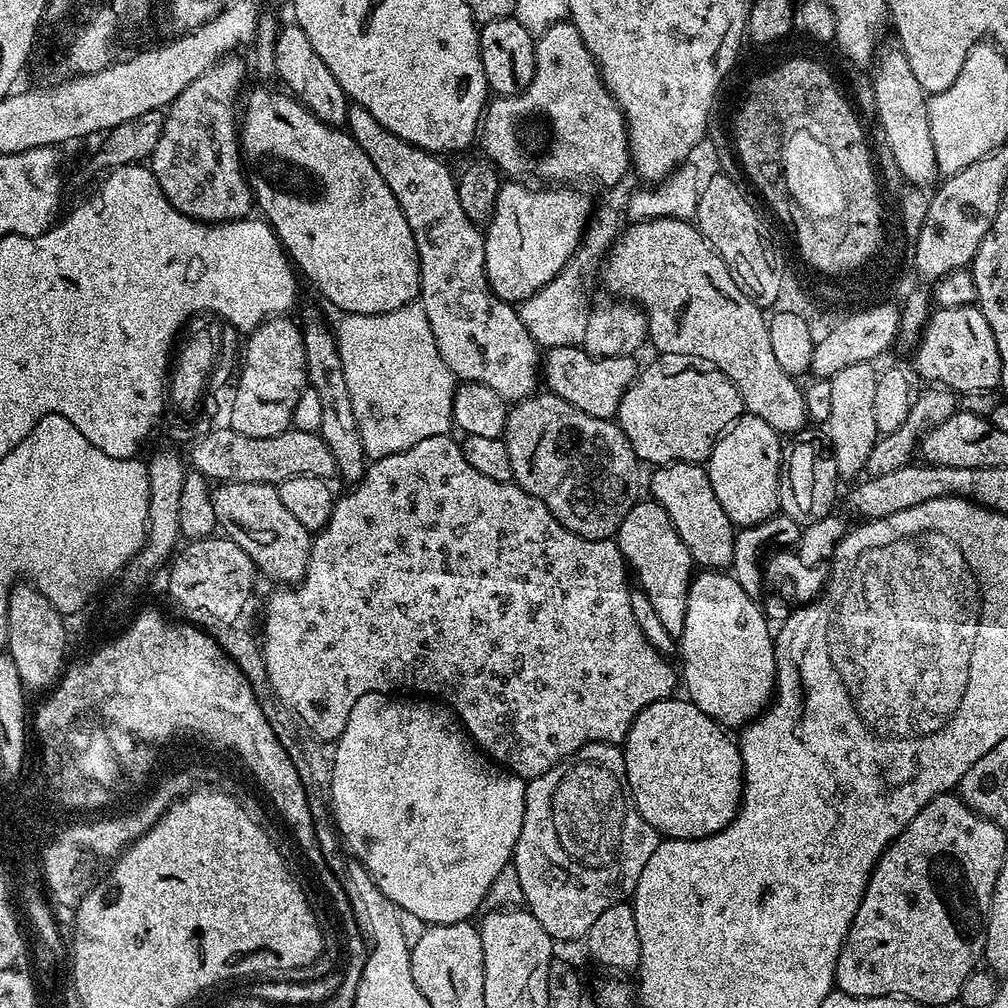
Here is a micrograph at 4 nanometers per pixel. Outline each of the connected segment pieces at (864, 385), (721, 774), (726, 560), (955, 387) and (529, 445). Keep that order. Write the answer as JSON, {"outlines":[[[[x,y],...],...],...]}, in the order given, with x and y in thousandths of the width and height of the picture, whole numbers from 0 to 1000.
{"outlines":[[[[864,360],[839,363],[824,375],[825,406],[819,428],[821,438],[825,440],[825,453],[829,456],[829,470],[834,477],[848,477],[853,472],[852,468],[856,469],[860,465],[863,446],[867,446],[871,436],[867,415],[867,389],[871,369],[865,364]]],[[[682,692],[671,693],[654,694],[645,700],[641,700],[641,704],[634,706],[625,720],[622,732],[619,733],[617,745],[621,756],[623,779],[627,785],[629,796],[633,800],[633,808],[637,808],[637,812],[641,812],[641,815],[645,815],[645,819],[656,830],[664,833],[691,833],[692,831],[700,831],[701,829],[712,827],[730,811],[730,807],[734,804],[734,795],[738,792],[738,757],[734,751],[731,735],[727,731],[725,734],[722,731],[725,729],[715,719],[704,713],[696,704],[692,704],[692,700],[688,698],[686,694]]],[[[661,460],[648,468],[651,469],[647,472],[646,495],[661,506],[677,538],[681,538],[688,557],[698,565],[725,564],[730,528],[726,515],[716,506],[716,498],[708,491],[701,463],[698,460]]],[[[930,305],[921,314],[921,322],[908,342],[909,369],[917,379],[942,385],[949,391],[987,386],[992,379],[992,352],[986,327],[971,305]]],[[[543,387],[513,397],[504,406],[502,423],[498,434],[502,446],[506,449],[508,476],[522,490],[534,494],[550,510],[562,526],[582,536],[602,536],[610,533],[615,525],[617,514],[625,510],[630,502],[635,484],[636,457],[631,455],[629,446],[615,426],[614,420],[607,417],[589,415],[554,395]]]]}

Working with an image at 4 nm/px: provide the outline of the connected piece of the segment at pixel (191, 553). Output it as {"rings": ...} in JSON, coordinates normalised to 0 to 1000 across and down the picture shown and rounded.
{"rings":[[[211,530],[204,536],[186,537],[170,557],[171,568],[167,571],[167,591],[179,602],[179,607],[183,610],[180,612],[186,618],[193,619],[203,625],[235,618],[238,615],[237,611],[242,607],[242,602],[246,599],[246,594],[250,591],[250,567],[252,571],[250,555],[244,550],[244,546],[240,546],[240,542],[225,534],[217,536],[216,533],[217,531]]]}

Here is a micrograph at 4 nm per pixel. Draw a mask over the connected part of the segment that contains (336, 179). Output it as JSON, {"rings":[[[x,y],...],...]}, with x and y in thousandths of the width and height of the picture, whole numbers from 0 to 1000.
{"rings":[[[254,87],[250,92],[243,94],[240,99],[240,114],[236,119],[236,138],[240,148],[240,159],[247,168],[251,167],[254,172],[249,172],[248,182],[252,195],[253,205],[258,206],[257,213],[266,219],[279,244],[286,252],[286,257],[296,267],[297,273],[302,274],[330,302],[338,306],[338,311],[344,312],[383,312],[387,308],[395,308],[399,304],[410,301],[417,293],[417,261],[415,260],[415,248],[407,228],[407,220],[403,220],[403,212],[399,212],[399,204],[395,204],[395,196],[387,192],[387,185],[379,181],[379,173],[371,169],[371,161],[363,157],[363,149],[351,141],[351,137],[344,129],[329,127],[323,121],[312,117],[307,107],[302,106],[293,95],[285,90],[269,91],[266,87]]]}

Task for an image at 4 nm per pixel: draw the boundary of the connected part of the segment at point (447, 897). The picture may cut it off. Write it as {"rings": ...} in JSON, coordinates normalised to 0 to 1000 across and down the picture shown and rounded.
{"rings":[[[368,687],[359,688],[359,692],[351,696],[351,704],[347,704],[347,712],[343,712],[343,724],[339,724],[339,728],[331,736],[333,747],[329,750],[327,805],[329,804],[329,810],[333,813],[333,821],[337,824],[338,831],[345,836],[344,844],[356,853],[375,879],[375,883],[379,883],[379,887],[383,887],[383,891],[387,891],[387,895],[391,895],[394,901],[413,907],[425,919],[464,915],[469,912],[468,908],[475,903],[476,897],[478,901],[483,894],[490,871],[494,871],[494,867],[498,867],[498,863],[505,860],[508,845],[514,835],[514,827],[518,823],[522,774],[511,766],[505,766],[473,742],[471,734],[460,725],[459,718],[447,702],[437,696],[426,696],[421,692],[396,694],[397,692],[393,688]]]}

